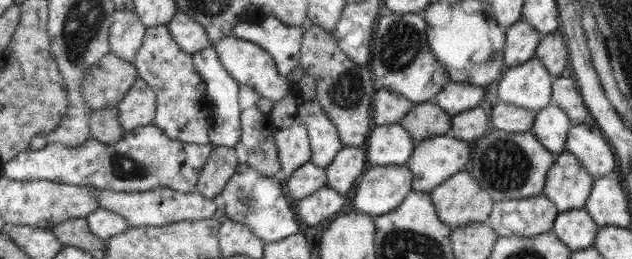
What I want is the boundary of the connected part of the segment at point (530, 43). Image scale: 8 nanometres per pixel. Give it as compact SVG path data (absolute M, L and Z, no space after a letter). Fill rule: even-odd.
M523 19L504 29L506 43L503 56L506 66L517 66L531 60L535 56L541 33Z

